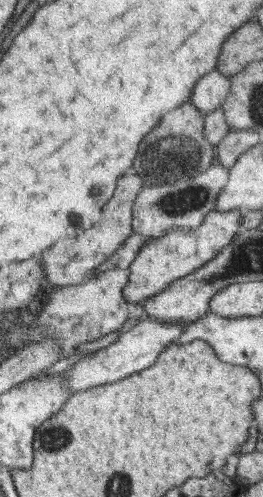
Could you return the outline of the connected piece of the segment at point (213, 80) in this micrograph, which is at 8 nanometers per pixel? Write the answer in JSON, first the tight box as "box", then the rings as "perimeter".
{"box":[189,70,230,114],"perimeter":[[[213,70],[196,82],[189,103],[193,103],[203,114],[207,114],[221,109],[229,93],[230,77]]]}

